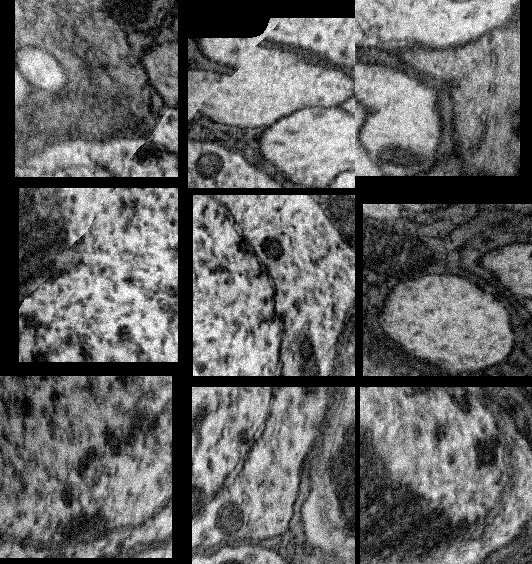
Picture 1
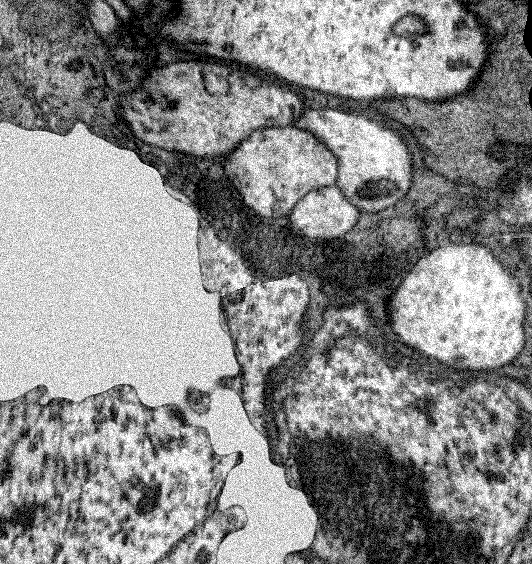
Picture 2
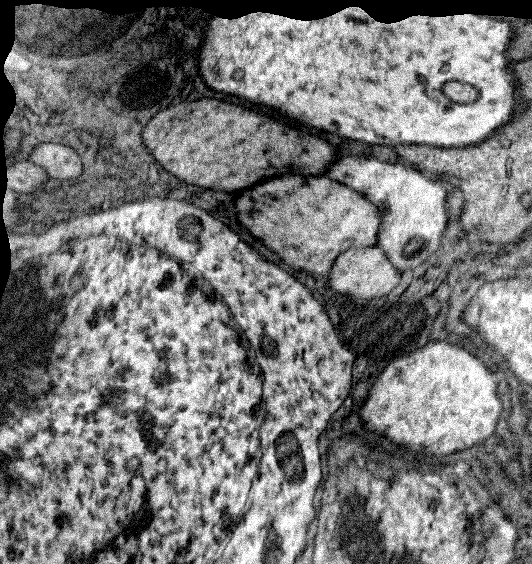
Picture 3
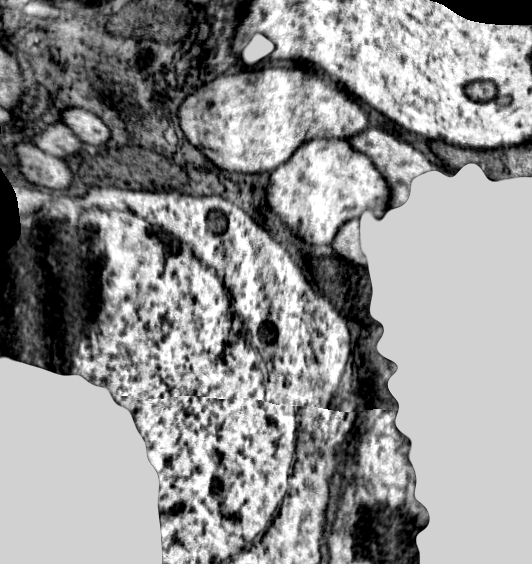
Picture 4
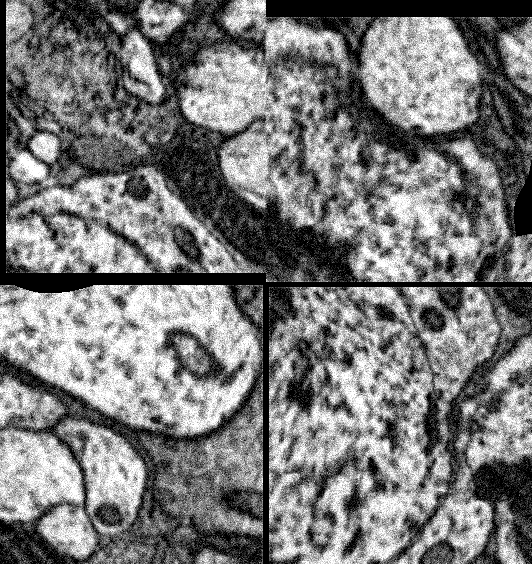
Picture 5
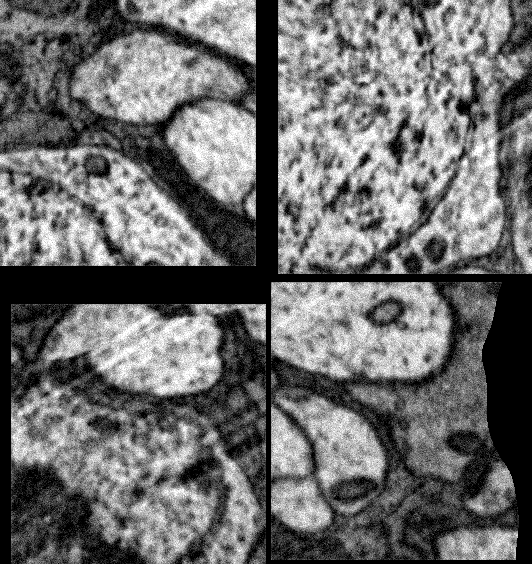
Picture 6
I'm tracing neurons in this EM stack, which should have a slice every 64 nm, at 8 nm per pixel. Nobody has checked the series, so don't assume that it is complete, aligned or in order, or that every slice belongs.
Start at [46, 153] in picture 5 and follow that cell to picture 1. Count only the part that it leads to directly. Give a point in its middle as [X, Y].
[41, 69]

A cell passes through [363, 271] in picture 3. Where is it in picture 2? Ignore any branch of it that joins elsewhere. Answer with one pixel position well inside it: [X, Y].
[322, 214]

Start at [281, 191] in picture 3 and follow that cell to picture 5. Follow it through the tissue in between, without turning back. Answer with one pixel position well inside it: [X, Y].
[17, 478]

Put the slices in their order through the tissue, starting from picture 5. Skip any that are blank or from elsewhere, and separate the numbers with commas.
5, 2, 6, 4, 1, 3

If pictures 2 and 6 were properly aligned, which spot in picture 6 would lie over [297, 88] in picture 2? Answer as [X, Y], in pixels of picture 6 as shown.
[289, 363]

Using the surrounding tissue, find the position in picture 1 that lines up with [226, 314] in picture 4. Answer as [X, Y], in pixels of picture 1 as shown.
[227, 228]

